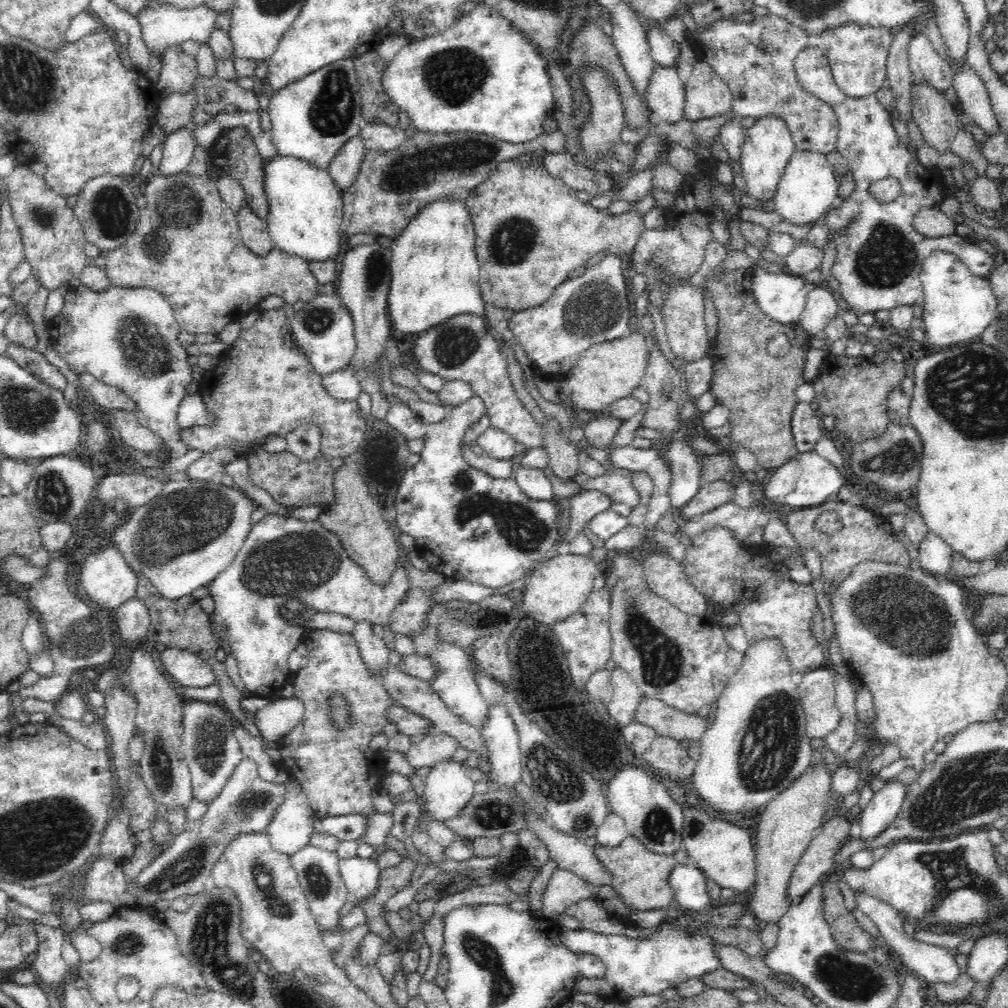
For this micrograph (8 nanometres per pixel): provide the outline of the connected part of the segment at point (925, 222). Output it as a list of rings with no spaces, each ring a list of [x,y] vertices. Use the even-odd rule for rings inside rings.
[[[938,205],[920,208],[912,218],[914,230],[928,237],[950,236],[955,233],[956,225],[955,220],[946,216]]]

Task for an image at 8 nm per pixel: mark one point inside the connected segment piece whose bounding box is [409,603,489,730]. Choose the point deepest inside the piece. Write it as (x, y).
(454, 682)

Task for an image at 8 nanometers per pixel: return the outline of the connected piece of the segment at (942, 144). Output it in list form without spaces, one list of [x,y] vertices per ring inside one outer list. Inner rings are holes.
[[[925,82],[911,84],[910,95],[912,95],[911,100],[914,106],[914,120],[923,134],[925,144],[932,146],[938,152],[951,150],[951,142],[958,132],[959,125],[955,106],[947,100],[944,92],[928,86]]]

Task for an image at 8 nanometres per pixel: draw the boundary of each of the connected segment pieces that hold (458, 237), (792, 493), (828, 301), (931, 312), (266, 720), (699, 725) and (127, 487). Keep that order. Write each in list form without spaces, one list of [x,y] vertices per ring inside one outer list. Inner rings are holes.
[[[440,200],[426,205],[390,246],[389,317],[393,329],[421,336],[462,314],[484,316],[479,287],[475,232],[463,201]]]
[[[816,451],[799,453],[788,459],[782,466],[774,469],[765,484],[765,495],[777,504],[791,508],[812,508],[836,496],[840,487],[846,484],[848,477],[829,461],[819,456]]]
[[[825,283],[813,285],[809,288],[807,302],[799,322],[802,329],[814,337],[823,333],[838,312],[843,303],[839,297]]]
[[[934,250],[922,260],[920,279],[924,282],[924,324],[926,342],[934,346],[950,346],[966,342],[984,330],[994,320],[997,299],[987,277],[971,273],[954,254]]]
[[[277,695],[266,708],[254,714],[253,720],[265,740],[279,742],[303,716],[303,705],[296,697],[285,698]]]
[[[642,697],[634,722],[652,727],[656,735],[666,735],[676,740],[700,741],[709,718],[697,714],[684,714],[664,701]]]
[[[118,474],[106,475],[98,478],[94,498],[102,502],[103,499],[110,498],[115,491],[124,490],[129,508],[134,506],[144,506],[162,490],[164,482],[156,477],[144,474]]]

